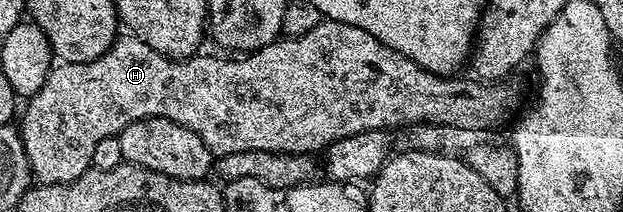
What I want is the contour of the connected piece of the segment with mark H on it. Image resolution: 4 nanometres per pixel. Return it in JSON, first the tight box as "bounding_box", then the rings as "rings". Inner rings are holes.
{"bounding_box":[19,20,522,186],"rings":[[[322,20],[319,24],[315,24],[315,28],[311,28],[311,32],[278,37],[277,41],[246,53],[244,56],[225,56],[229,58],[201,57],[168,58],[166,54],[155,52],[155,48],[151,48],[151,44],[147,44],[143,40],[132,36],[121,36],[111,44],[111,48],[107,48],[107,52],[103,52],[103,56],[99,56],[95,60],[90,62],[61,62],[54,65],[53,69],[49,71],[47,80],[43,80],[43,88],[39,88],[39,92],[35,92],[35,96],[24,103],[25,111],[21,114],[21,122],[19,121],[23,148],[27,152],[32,177],[38,183],[46,186],[59,184],[60,182],[73,182],[91,169],[93,164],[91,152],[95,152],[95,144],[99,144],[99,140],[116,138],[121,135],[123,128],[127,128],[127,124],[135,124],[135,120],[143,120],[144,118],[166,118],[175,124],[183,124],[183,128],[191,128],[191,132],[195,132],[195,136],[199,136],[199,140],[203,140],[203,144],[207,144],[207,148],[215,156],[230,154],[231,152],[247,152],[248,150],[262,150],[263,152],[275,152],[276,154],[312,155],[313,150],[324,151],[333,142],[343,140],[347,136],[355,136],[372,130],[393,132],[396,131],[396,126],[409,128],[414,124],[428,124],[442,128],[454,126],[457,130],[493,130],[496,126],[503,125],[505,121],[508,123],[522,109],[521,90],[513,83],[513,80],[486,82],[484,80],[474,80],[472,77],[469,77],[469,79],[461,78],[462,76],[433,74],[430,70],[425,70],[419,64],[415,64],[415,60],[411,60],[407,56],[387,48],[387,44],[375,40],[375,36],[371,36],[371,32],[367,32],[363,28],[355,28],[355,24]]]}

